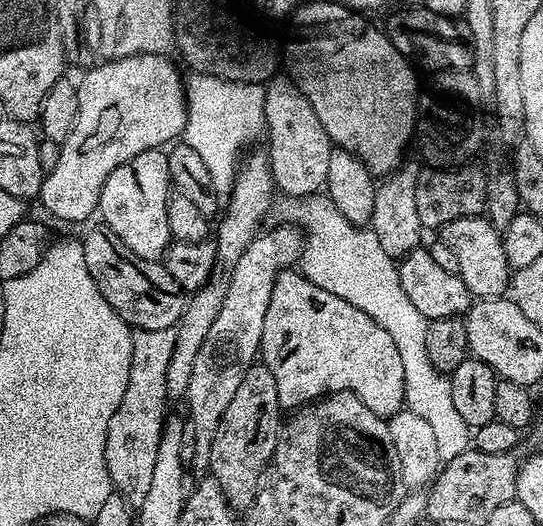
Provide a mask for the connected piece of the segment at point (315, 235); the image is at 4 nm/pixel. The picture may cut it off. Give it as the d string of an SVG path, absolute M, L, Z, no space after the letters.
M323 192L313 193L310 197L298 197L291 202L292 205L288 209L291 224L299 227L304 234L304 251L300 254L298 262L299 272L303 273L306 279L310 279L310 283L314 283L318 287L322 287L322 291L330 291L330 295L338 295L338 299L346 299L346 303L354 303L354 307L358 307L358 311L366 311L366 315L370 315L370 319L374 319L374 323L378 323L378 327L384 328L390 335L390 339L394 339L394 343L398 346L398 355L402 355L402 371L406 371L406 391L404 392L404 403L414 415L419 415L427 425L432 429L433 434L438 443L438 455L441 462L454 459L458 455L462 455L470 447L470 430L466 419L462 419L462 415L458 415L458 410L454 408L454 395L450 395L450 380L447 376L442 375L430 363L430 355L426 355L426 327L429 321L424 318L422 311L414 308L414 303L410 303L410 298L406 296L406 291L402 291L402 279L397 262L390 255L386 255L386 251L382 251L382 247L378 243L378 235L374 235L371 228L361 227L359 225L351 225L346 219L342 219L342 215L334 207L334 203Z

